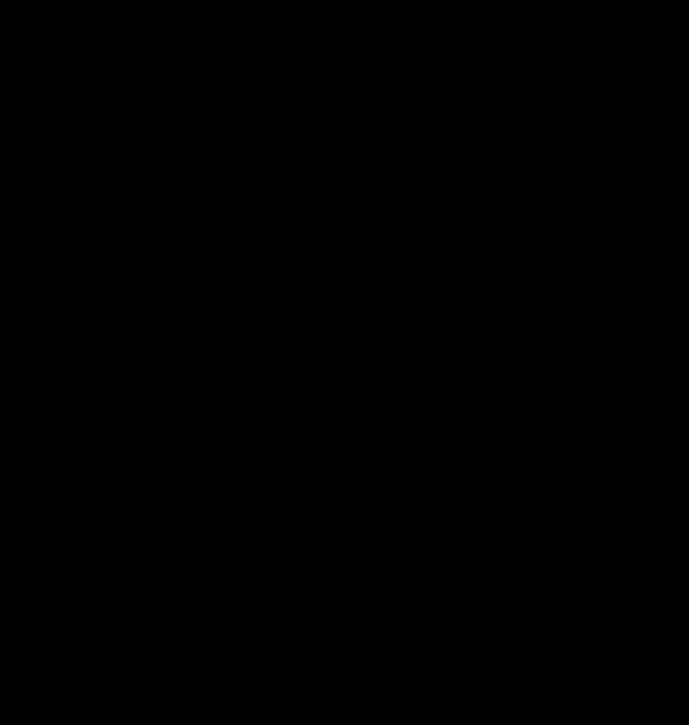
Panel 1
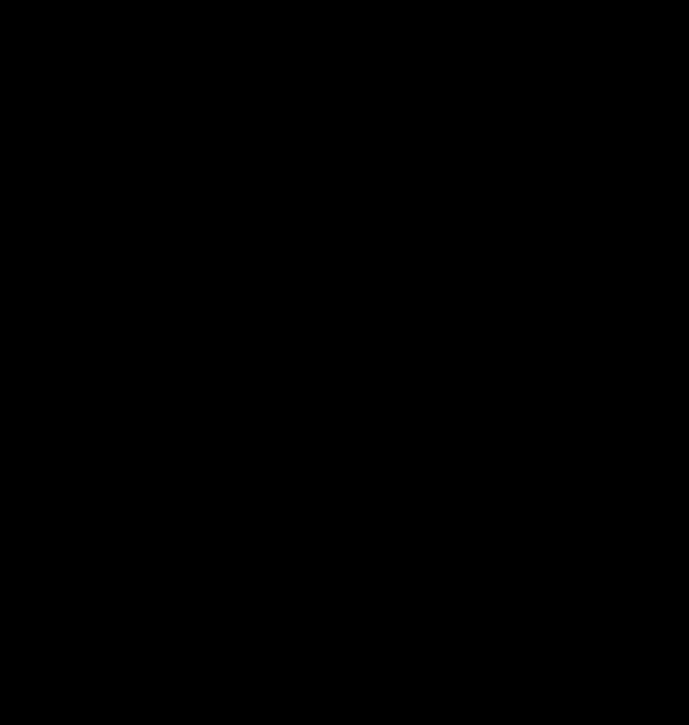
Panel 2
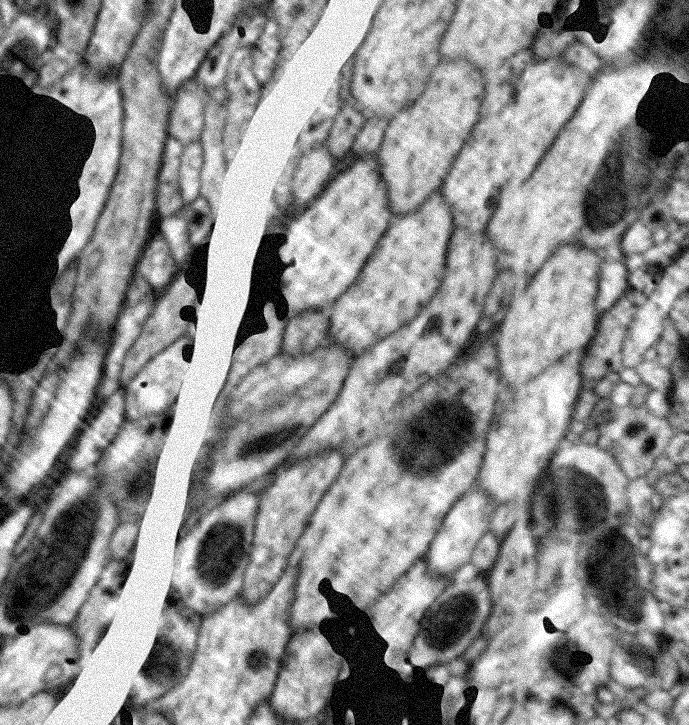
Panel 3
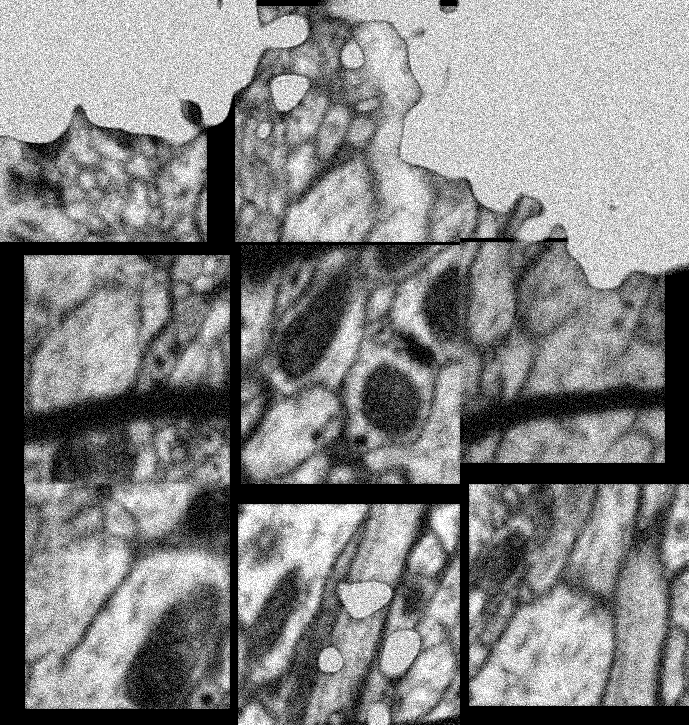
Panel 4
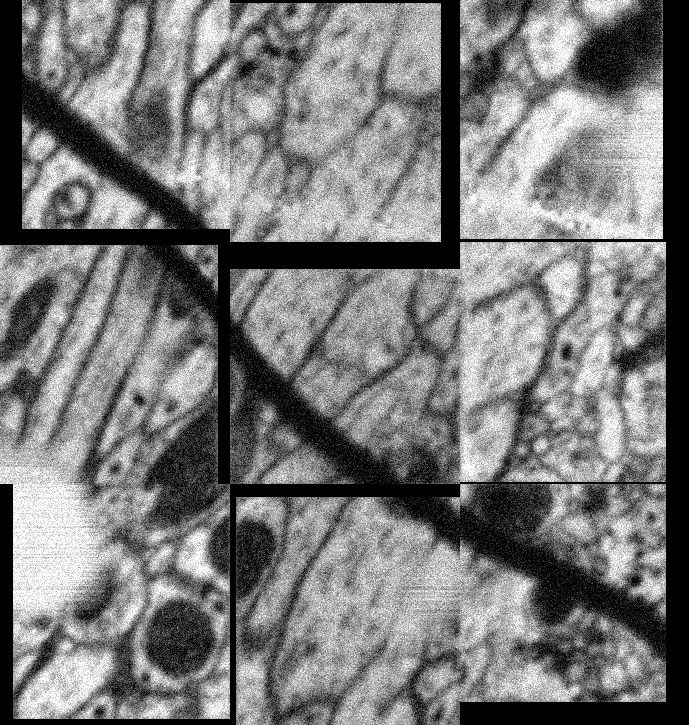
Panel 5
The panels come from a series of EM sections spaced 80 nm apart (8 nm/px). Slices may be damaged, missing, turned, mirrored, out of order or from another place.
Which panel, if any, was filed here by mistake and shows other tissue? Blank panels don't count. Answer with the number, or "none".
none

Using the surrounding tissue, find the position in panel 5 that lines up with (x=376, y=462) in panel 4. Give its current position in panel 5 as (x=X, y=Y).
(x=163, y=694)

